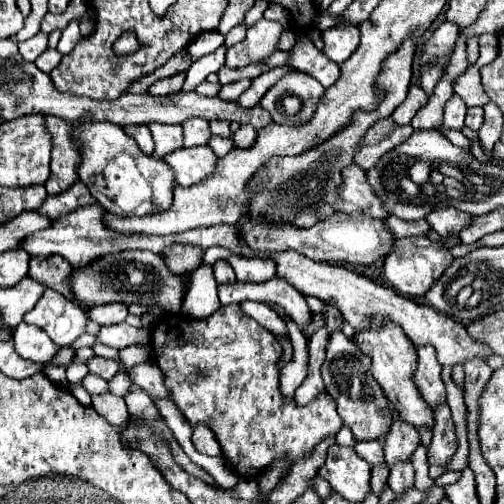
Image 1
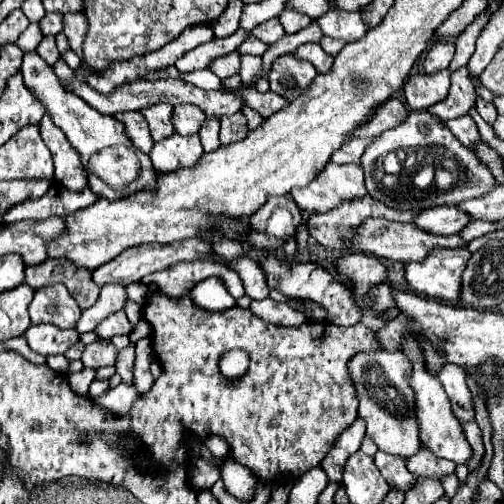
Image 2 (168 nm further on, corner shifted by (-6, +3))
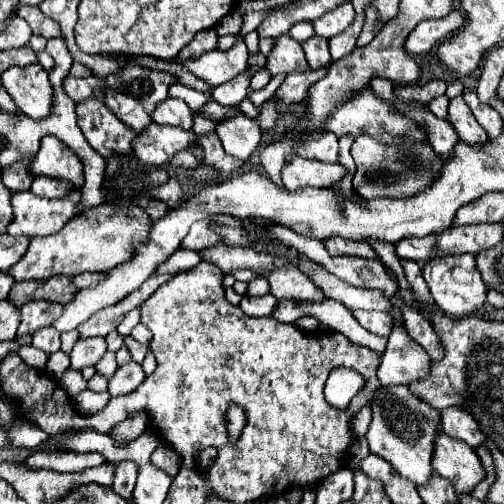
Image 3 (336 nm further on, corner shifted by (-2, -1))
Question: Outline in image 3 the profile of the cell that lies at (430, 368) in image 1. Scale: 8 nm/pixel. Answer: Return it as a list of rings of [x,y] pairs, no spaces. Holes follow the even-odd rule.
[[[448,407],[442,411],[442,431],[452,439],[464,441],[472,449],[478,449],[486,441],[478,423],[474,423],[474,419],[460,407]]]

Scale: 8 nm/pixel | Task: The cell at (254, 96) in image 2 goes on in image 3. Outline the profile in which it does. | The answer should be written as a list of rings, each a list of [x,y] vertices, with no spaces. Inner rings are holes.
[[[322,67],[322,69],[310,69],[310,71],[294,71],[286,77],[286,81],[280,85],[278,89],[278,111],[286,111],[290,105],[296,105],[300,103],[306,95],[308,95],[308,89],[326,75],[328,67]]]

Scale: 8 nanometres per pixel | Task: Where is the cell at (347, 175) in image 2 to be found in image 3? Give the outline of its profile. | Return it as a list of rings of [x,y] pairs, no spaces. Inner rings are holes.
[[[290,157],[282,167],[282,185],[286,189],[298,189],[298,187],[332,187],[344,177],[346,169],[338,163],[326,163],[326,161],[310,161],[302,157]]]

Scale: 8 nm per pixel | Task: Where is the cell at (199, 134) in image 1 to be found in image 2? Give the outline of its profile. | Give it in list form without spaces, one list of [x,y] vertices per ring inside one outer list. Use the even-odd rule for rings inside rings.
[[[194,105],[174,107],[174,127],[184,137],[196,135],[204,121],[206,121],[206,115],[202,111],[198,111],[198,107],[194,107]]]

